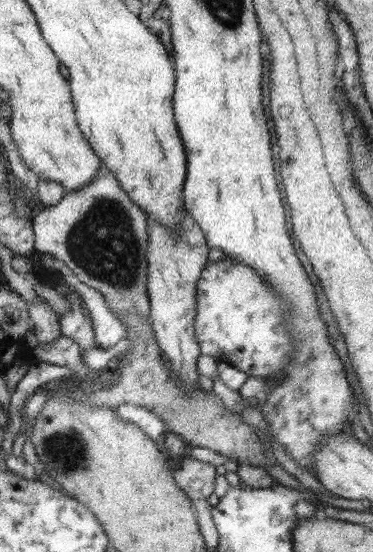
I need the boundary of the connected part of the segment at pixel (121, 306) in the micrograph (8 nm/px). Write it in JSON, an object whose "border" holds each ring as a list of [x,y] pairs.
{"border":[[[100,161],[94,181],[72,193],[64,193],[56,206],[43,208],[30,221],[34,230],[34,250],[62,260],[83,284],[104,296],[117,318],[127,313],[148,316],[148,216],[131,202],[103,161]]]}

